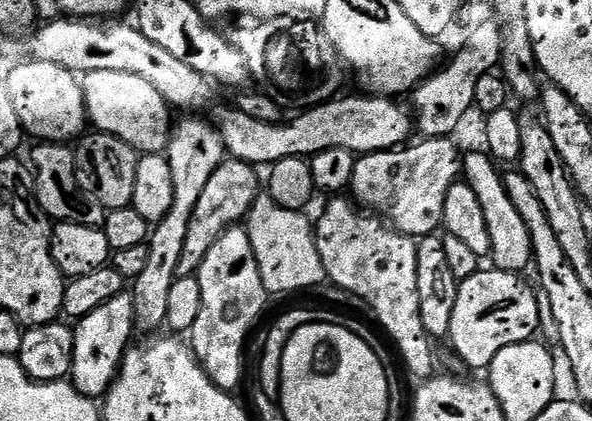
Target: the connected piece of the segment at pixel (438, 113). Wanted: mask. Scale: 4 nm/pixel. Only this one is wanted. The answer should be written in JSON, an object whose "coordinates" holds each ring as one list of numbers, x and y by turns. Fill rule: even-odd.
{"coordinates":[[499,26,476,27,468,35,464,48,453,57,452,63,445,62,435,73,428,76,415,91,411,92,414,108,414,123,425,139,443,139,455,136,460,122,474,107,474,88,487,73,500,66,500,50,504,33],[444,67,444,68,443,68],[416,106,416,107,415,107]]}

